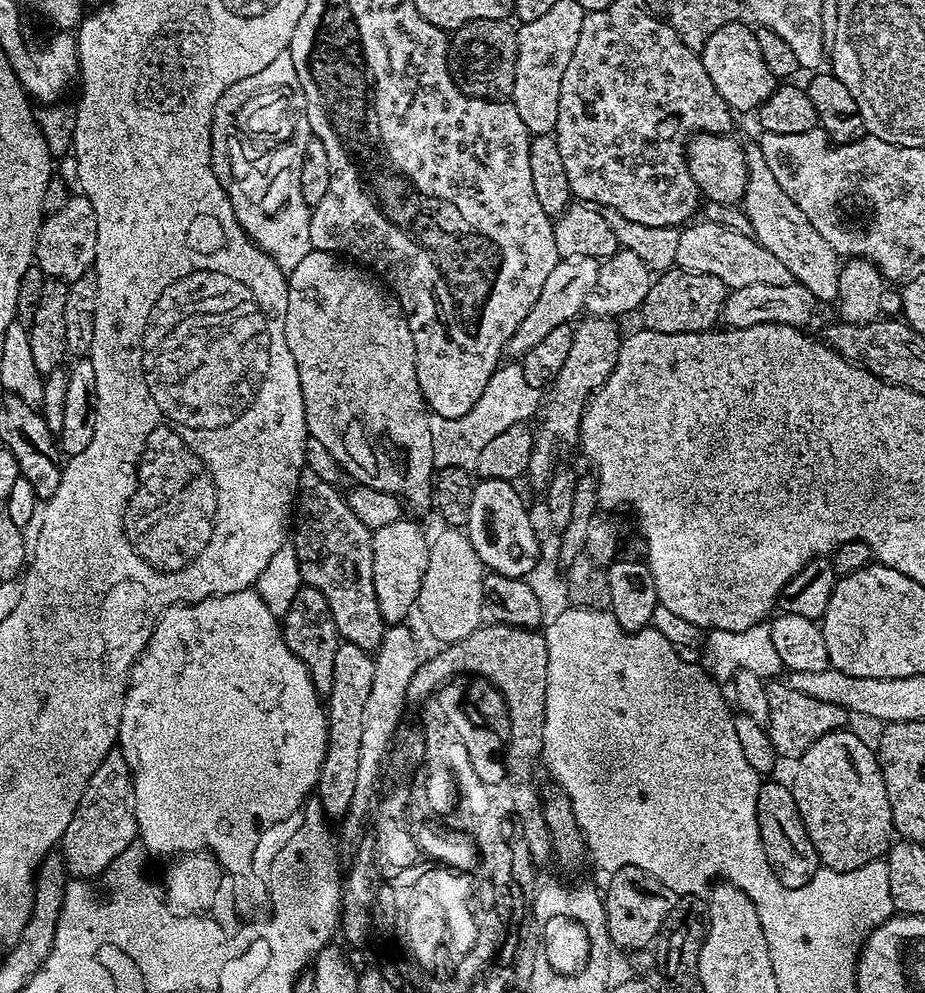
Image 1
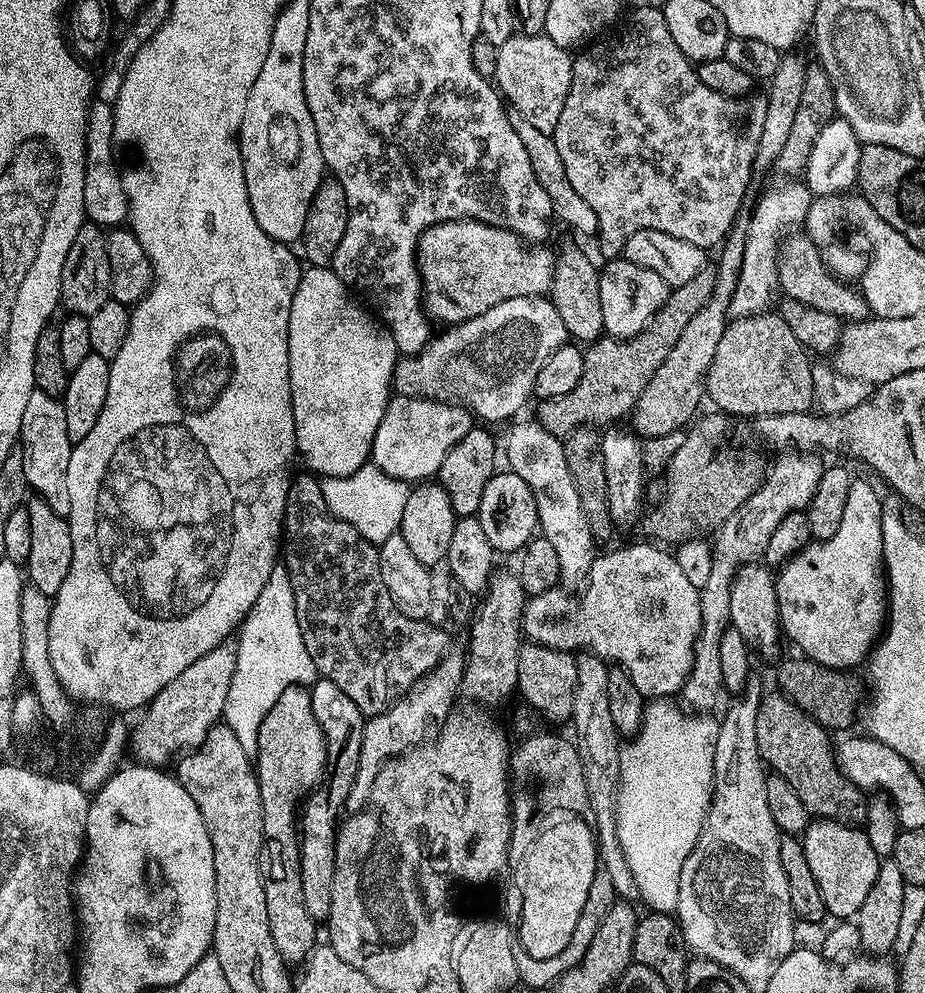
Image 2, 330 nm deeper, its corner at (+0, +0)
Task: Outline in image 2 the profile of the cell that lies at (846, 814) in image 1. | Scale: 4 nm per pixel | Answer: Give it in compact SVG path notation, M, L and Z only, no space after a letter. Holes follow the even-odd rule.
M816 818L802 833L802 843L806 850L806 862L818 881L827 915L832 918L855 917L875 884L882 861L874 852L865 829Z

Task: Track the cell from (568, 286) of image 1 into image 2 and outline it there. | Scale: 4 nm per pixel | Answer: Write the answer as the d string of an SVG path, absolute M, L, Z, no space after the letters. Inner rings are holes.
M396 396L389 399L386 410L382 414L382 422L378 422L378 434L374 434L371 463L390 478L405 482L424 482L439 473L446 454L456 444L466 438L466 434L474 427L474 417L459 404L445 404L442 400L425 400L423 396Z

